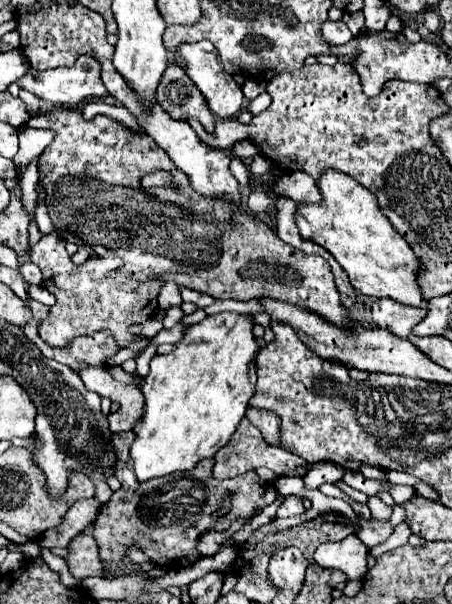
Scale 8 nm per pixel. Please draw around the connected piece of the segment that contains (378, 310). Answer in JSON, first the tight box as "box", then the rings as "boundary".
{"box":[371,299,427,339],"boundary":[[[375,299],[371,307],[371,315],[377,327],[387,329],[397,337],[405,339],[409,337],[411,329],[427,315],[427,311],[417,307],[407,307],[391,299]]]}

